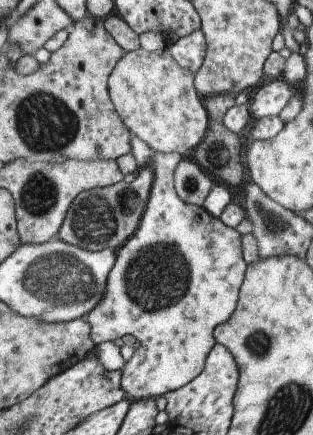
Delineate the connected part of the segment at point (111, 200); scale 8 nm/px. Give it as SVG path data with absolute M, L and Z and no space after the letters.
M142 172L142 176L136 176L131 183L122 180L107 187L82 191L70 205L56 236L65 243L89 251L116 251L136 232L147 205L150 187L150 172Z

